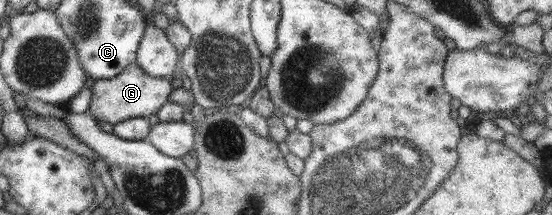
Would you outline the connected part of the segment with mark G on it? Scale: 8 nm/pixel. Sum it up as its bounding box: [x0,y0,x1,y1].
[87,62,173,125]

